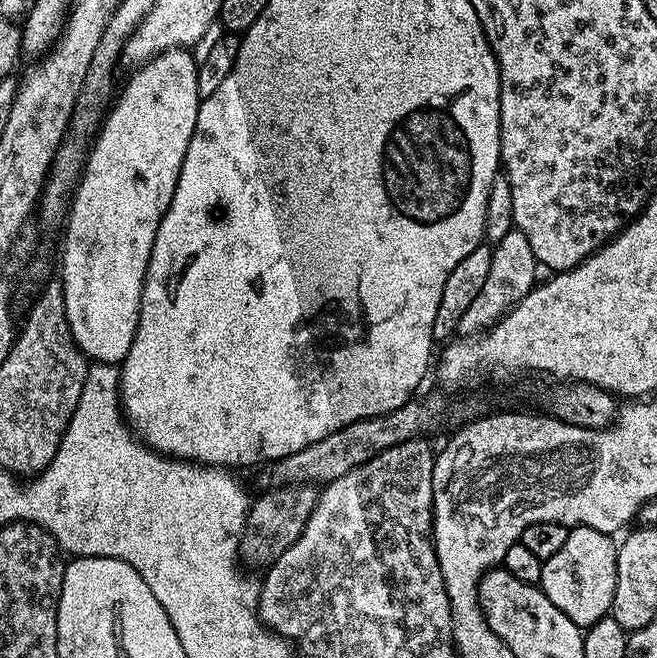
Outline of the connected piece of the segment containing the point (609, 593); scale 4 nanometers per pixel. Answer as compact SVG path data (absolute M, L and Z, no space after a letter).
M573 527L558 551L540 565L540 591L570 618L570 622L589 620L591 624L609 615L614 602L616 571L620 565L618 544L609 533L594 528Z

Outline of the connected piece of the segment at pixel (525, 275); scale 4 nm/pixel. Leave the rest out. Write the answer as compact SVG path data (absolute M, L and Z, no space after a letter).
M513 230L506 234L506 238L495 241L490 271L482 286L482 294L478 294L478 298L474 298L473 304L466 309L466 314L462 314L462 322L458 322L456 327L457 333L464 338L476 338L489 329L496 328L499 321L537 283L536 268L538 269L538 261L534 250L530 250L526 234Z

